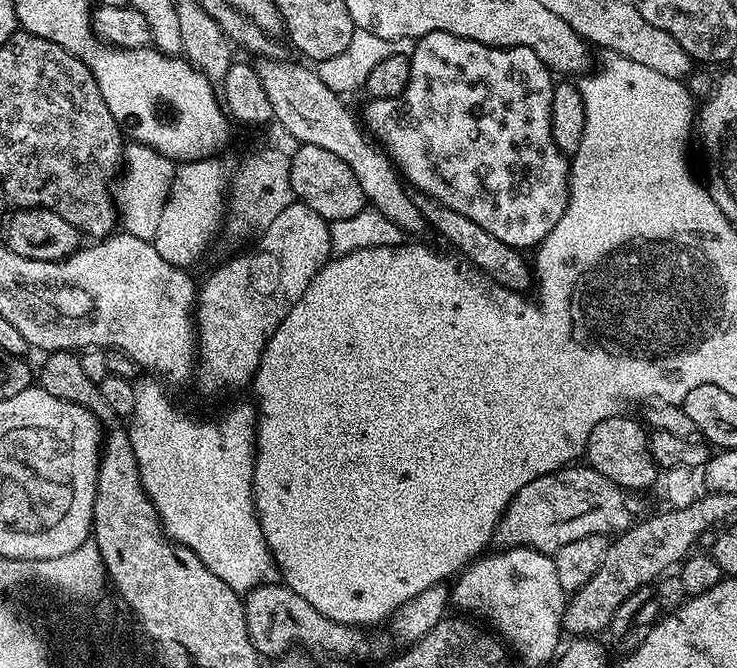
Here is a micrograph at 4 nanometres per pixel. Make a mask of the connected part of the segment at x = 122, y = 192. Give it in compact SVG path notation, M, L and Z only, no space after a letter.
M129 143L125 147L122 175L114 184L114 203L123 231L134 238L153 241L161 221L163 206L170 194L177 165L145 144Z

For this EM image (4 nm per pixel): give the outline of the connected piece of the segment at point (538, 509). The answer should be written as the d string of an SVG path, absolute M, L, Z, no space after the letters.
M569 466L560 468L557 472L547 472L534 482L528 482L514 494L514 498L509 502L507 510L496 523L494 540L501 549L506 548L532 548L536 552L546 552L554 554L566 542L575 542L578 538L587 536L606 536L619 534L632 527L634 515L632 516L632 504L628 501L629 493L623 488L619 488L610 478L598 474L591 466L576 468L580 466Z

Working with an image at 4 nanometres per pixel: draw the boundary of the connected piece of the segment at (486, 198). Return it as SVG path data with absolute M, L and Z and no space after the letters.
M431 32L416 40L416 48L411 54L410 82L406 90L398 98L393 100L369 99L364 108L363 123L367 131L376 135L384 145L383 151L387 153L397 169L403 174L407 183L413 189L424 192L442 206L456 210L482 226L489 234L494 234L499 241L519 250L535 249L558 226L558 218L568 205L568 173L570 171L569 157L558 150L558 146L552 137L550 124L550 106L552 105L552 90L554 87L553 73L544 65L542 58L534 54L529 48L491 48L489 44L474 42L470 38L462 38L445 32Z

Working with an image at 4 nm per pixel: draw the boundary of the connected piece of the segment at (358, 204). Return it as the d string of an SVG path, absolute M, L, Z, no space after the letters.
M300 144L297 152L291 153L289 162L290 186L295 199L310 206L314 214L326 221L352 218L366 207L362 187L358 186L352 170L336 154L322 150L320 146Z

